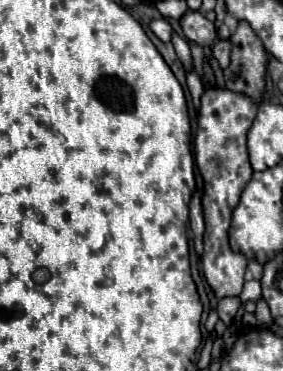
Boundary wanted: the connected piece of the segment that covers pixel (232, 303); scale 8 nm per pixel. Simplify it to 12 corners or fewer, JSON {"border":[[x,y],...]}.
{"border":[[239,297],[219,301],[219,319],[231,325],[239,305]]}

